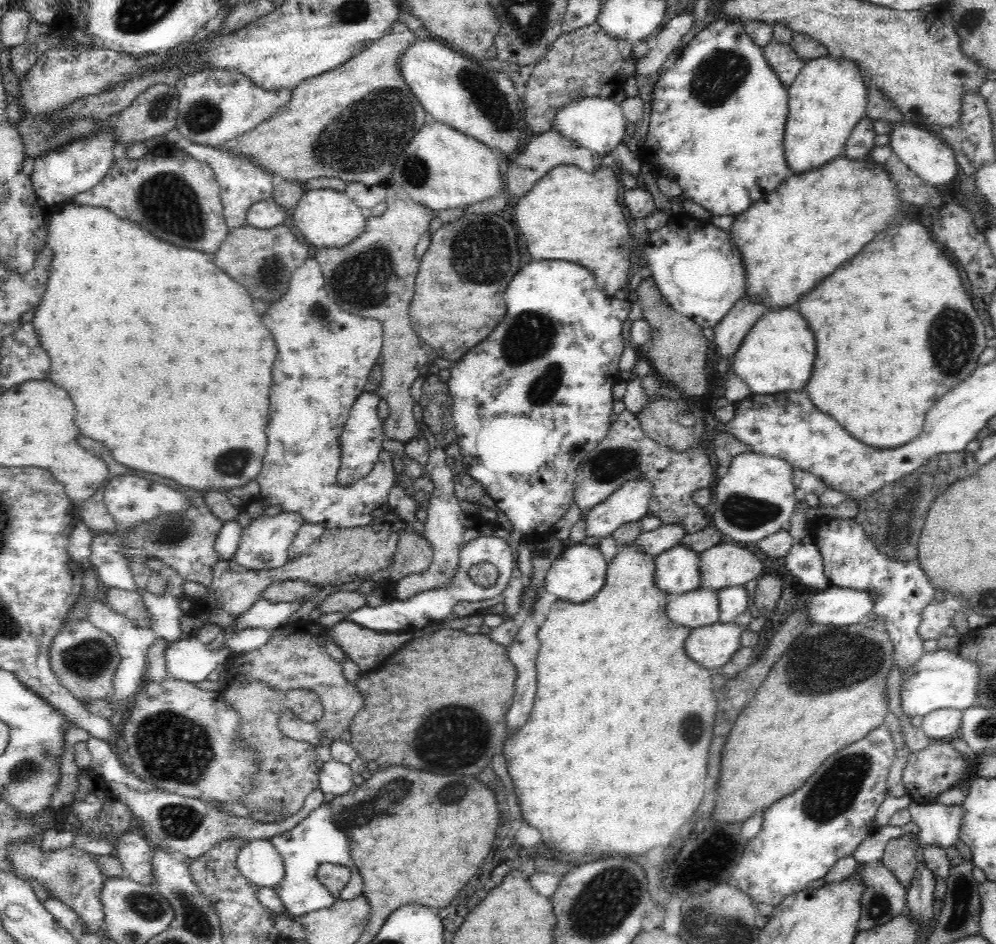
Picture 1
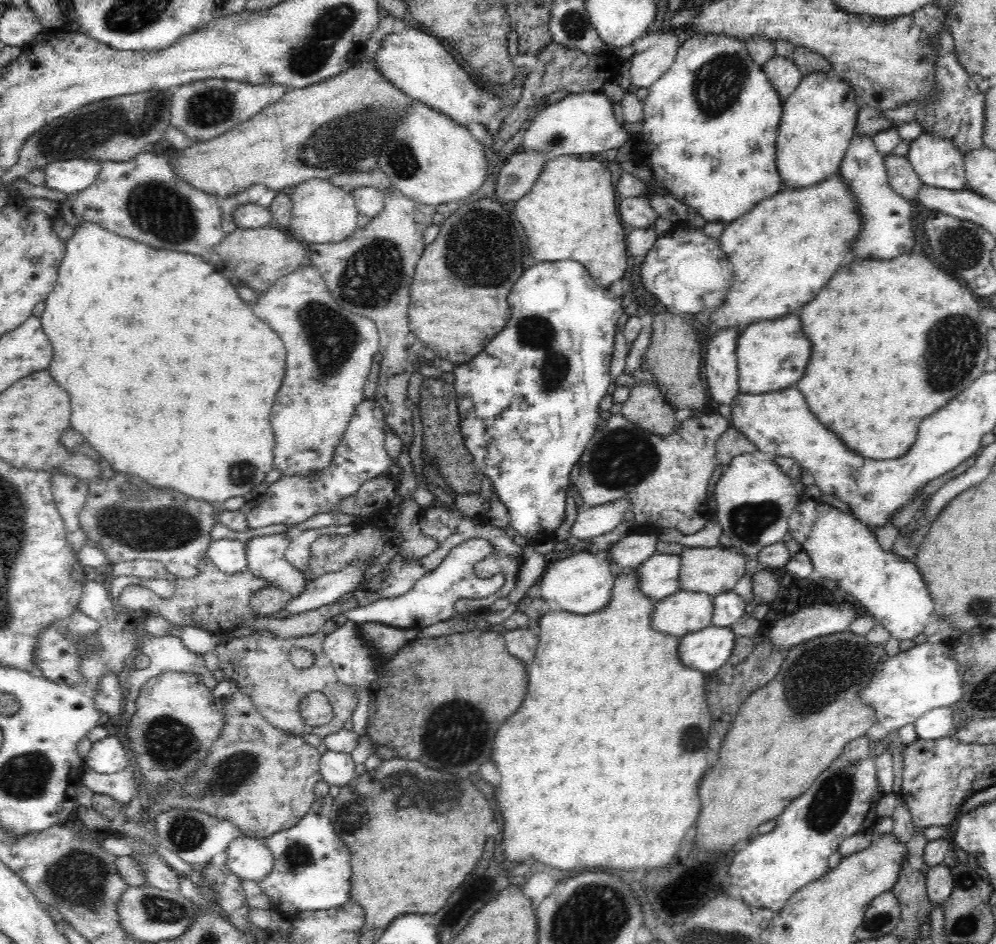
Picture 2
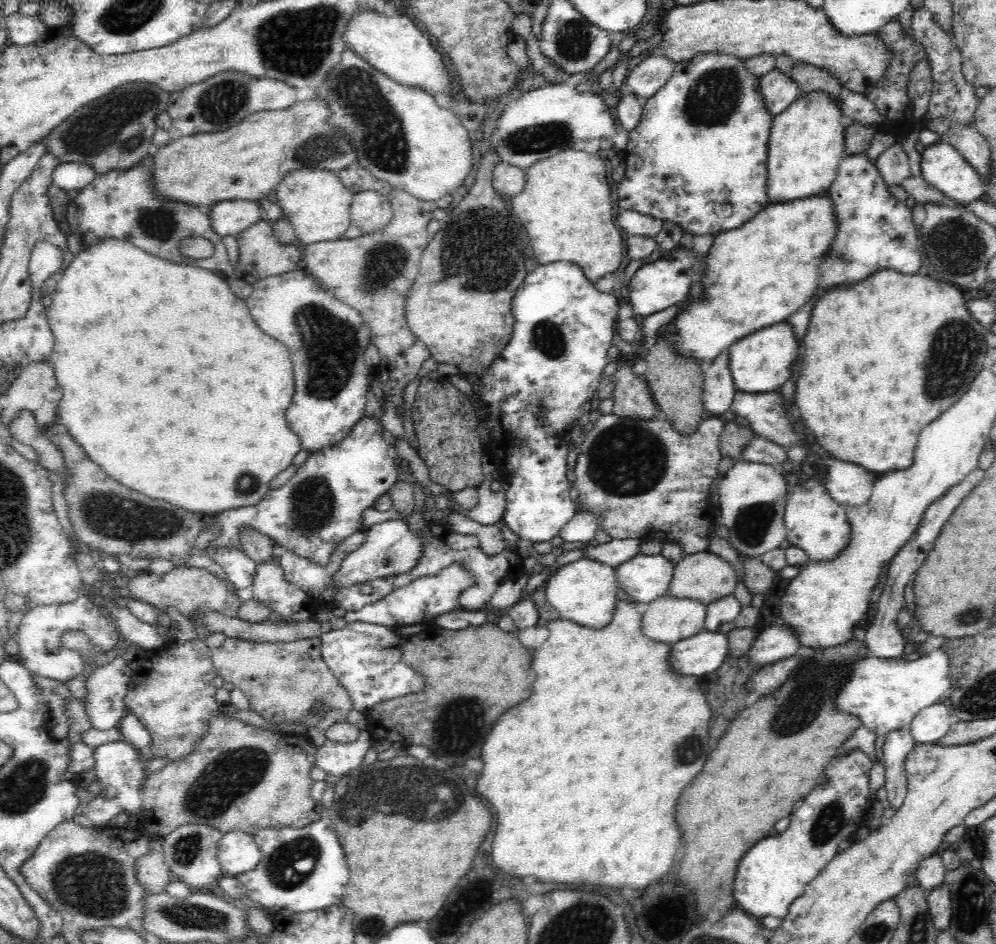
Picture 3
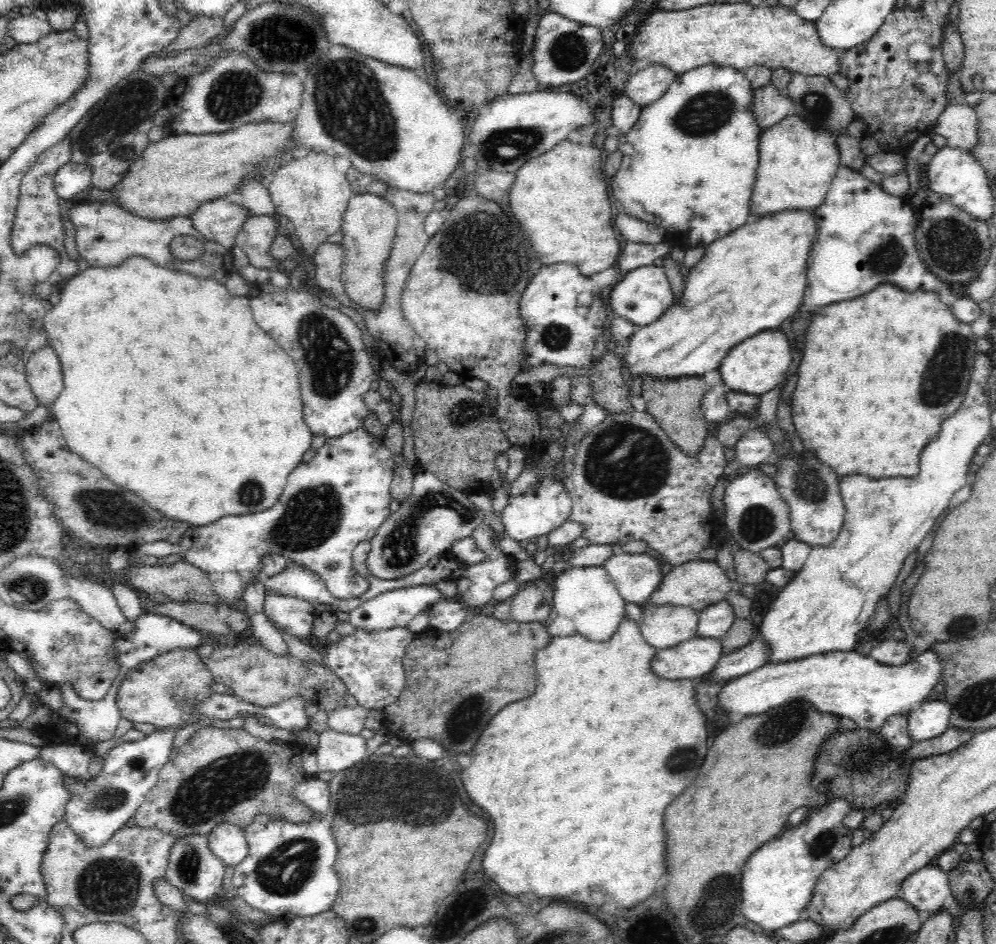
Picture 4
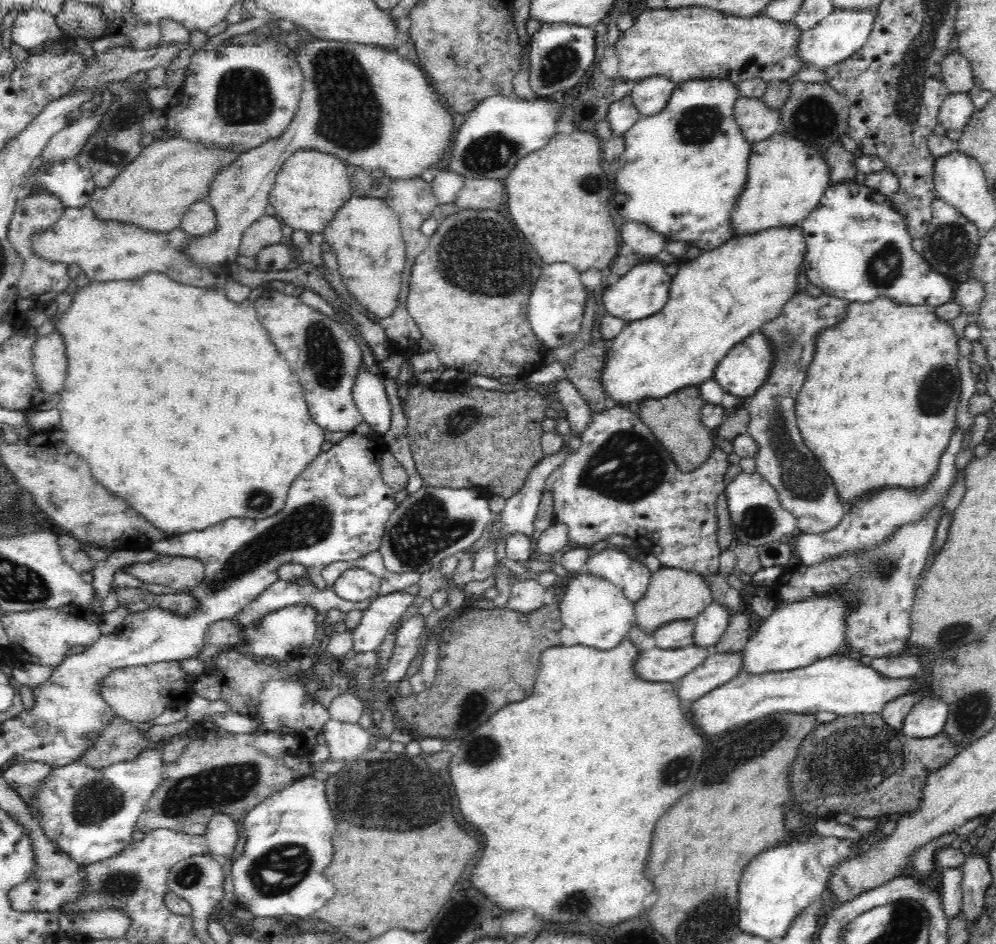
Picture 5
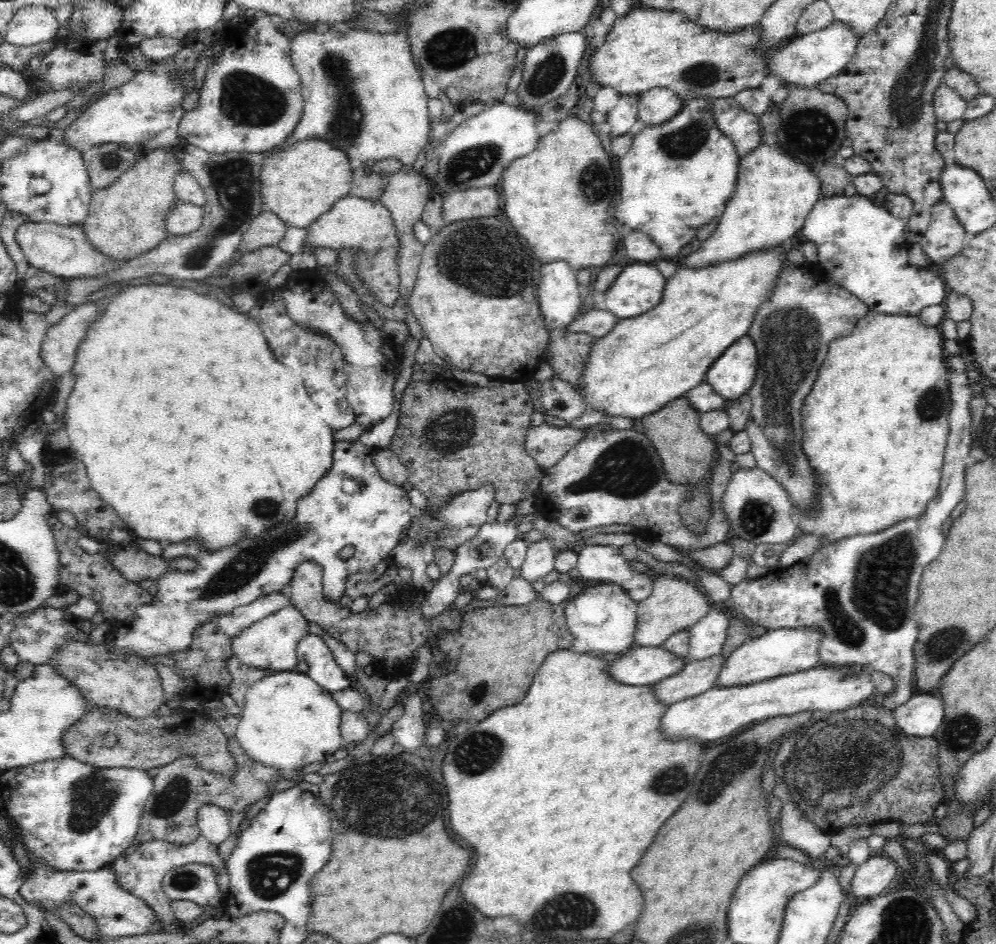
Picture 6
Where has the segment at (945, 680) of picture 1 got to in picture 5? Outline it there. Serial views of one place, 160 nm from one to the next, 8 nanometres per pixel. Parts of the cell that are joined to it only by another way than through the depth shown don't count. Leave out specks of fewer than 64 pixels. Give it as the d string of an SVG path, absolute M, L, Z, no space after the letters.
M832 653L823 659L790 671L782 672L764 672L763 674L750 674L750 672L741 672L732 680L722 684L719 688L712 690L694 701L690 706L690 712L694 716L694 722L702 728L704 734L720 734L734 726L742 727L744 724L752 722L778 712L792 712L793 714L816 714L817 712L833 712L840 716L866 716L866 714L878 714L882 712L892 700L908 696L908 693L914 695L920 692L921 686L914 676L906 678L888 678L882 676L871 667L870 662L864 660L852 659L849 656L838 656Z

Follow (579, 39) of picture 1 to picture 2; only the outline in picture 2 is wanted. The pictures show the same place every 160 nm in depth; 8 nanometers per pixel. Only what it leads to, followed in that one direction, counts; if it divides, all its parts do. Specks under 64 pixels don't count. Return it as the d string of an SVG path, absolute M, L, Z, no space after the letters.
M556 41L548 44L548 46L538 54L534 68L531 69L525 78L524 90L521 92L515 109L502 119L501 128L492 136L494 140L493 147L496 152L500 152L503 144L510 140L510 138L520 130L522 124L528 120L528 116L532 114L532 110L534 110L544 98L550 96L552 92L565 90L567 95L582 94L583 92L602 92L602 88L606 82L616 80L622 64L623 60L613 56L613 54L609 54L609 52L603 52L603 50L602 52L585 54L585 52L581 52L581 50L577 50L577 48L565 48L565 46L562 46Z

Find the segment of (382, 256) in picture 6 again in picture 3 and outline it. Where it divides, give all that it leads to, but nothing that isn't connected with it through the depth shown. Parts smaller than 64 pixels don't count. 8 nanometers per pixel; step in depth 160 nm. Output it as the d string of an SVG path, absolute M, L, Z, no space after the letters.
M362 191L353 195L352 225L358 225L364 233L387 226L392 210L386 196L374 191Z

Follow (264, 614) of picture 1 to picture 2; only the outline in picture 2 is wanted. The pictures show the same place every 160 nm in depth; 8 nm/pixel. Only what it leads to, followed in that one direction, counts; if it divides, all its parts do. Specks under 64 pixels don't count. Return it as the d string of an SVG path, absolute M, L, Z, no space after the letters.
M372 561L363 565L350 565L335 573L328 573L315 581L308 582L298 596L292 597L282 606L290 615L314 610L338 601L342 594L349 590L356 590L362 581L362 568L366 568Z

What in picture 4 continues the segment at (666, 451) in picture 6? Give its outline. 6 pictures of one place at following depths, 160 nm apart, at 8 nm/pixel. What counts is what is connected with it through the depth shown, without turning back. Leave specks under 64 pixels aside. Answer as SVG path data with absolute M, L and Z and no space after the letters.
M680 376L680 378L661 380L646 378L643 380L641 394L647 404L647 412L670 437L671 442L688 456L696 455L702 448L708 432L706 419L701 411L701 402L708 386L702 376Z

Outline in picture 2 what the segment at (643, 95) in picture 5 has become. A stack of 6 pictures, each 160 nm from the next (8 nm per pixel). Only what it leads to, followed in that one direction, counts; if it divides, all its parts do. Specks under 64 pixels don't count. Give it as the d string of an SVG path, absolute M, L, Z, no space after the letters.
M672 28L658 34L657 42L647 50L631 56L631 83L638 88L648 88L664 74L672 64L680 48L680 29Z

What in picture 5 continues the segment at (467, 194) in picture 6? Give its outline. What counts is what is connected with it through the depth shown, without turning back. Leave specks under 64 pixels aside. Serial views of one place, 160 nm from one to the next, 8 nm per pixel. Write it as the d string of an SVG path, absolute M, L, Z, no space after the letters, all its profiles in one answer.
M468 178L457 192L455 202L460 210L496 208L504 200L504 189L505 183L500 179Z

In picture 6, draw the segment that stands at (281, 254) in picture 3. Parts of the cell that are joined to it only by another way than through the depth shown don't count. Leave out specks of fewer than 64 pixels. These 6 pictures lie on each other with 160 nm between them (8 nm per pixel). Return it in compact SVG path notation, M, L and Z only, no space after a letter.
M266 209L252 222L237 251L244 255L263 247L278 247L284 239L287 228L284 221Z

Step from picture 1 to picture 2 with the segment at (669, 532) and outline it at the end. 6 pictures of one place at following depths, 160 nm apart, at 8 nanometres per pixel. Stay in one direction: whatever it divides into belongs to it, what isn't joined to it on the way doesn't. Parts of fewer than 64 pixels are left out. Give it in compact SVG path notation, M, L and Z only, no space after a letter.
M634 533L613 543L609 556L625 570L637 569L647 558L656 553L658 537L654 533Z

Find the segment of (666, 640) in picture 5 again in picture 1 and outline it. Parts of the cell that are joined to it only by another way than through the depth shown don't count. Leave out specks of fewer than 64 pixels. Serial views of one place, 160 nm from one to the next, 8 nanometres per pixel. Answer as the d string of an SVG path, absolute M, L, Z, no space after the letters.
M700 586L696 591L672 595L666 614L670 620L692 629L714 624L720 614L717 591Z

